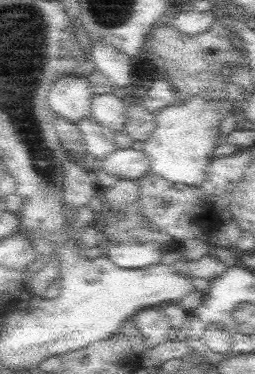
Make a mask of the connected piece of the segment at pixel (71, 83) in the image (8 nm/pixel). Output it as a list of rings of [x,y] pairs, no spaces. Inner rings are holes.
[[[65,75],[53,83],[48,100],[55,115],[78,124],[91,113],[94,95],[88,77]]]

